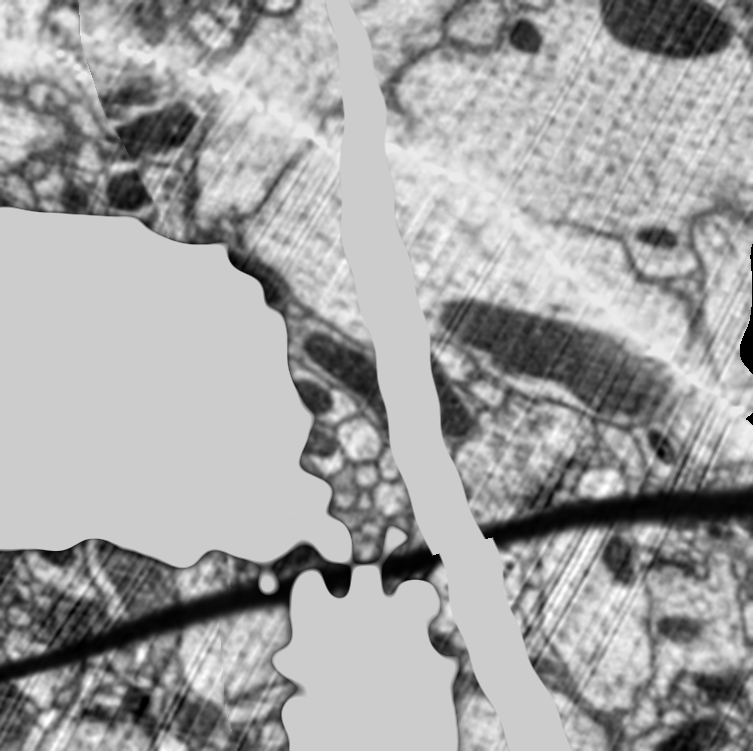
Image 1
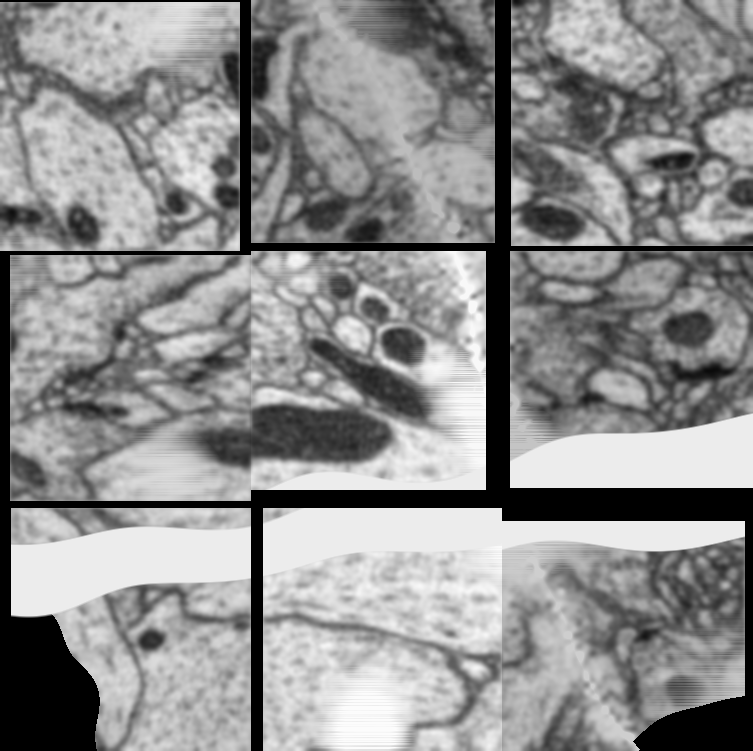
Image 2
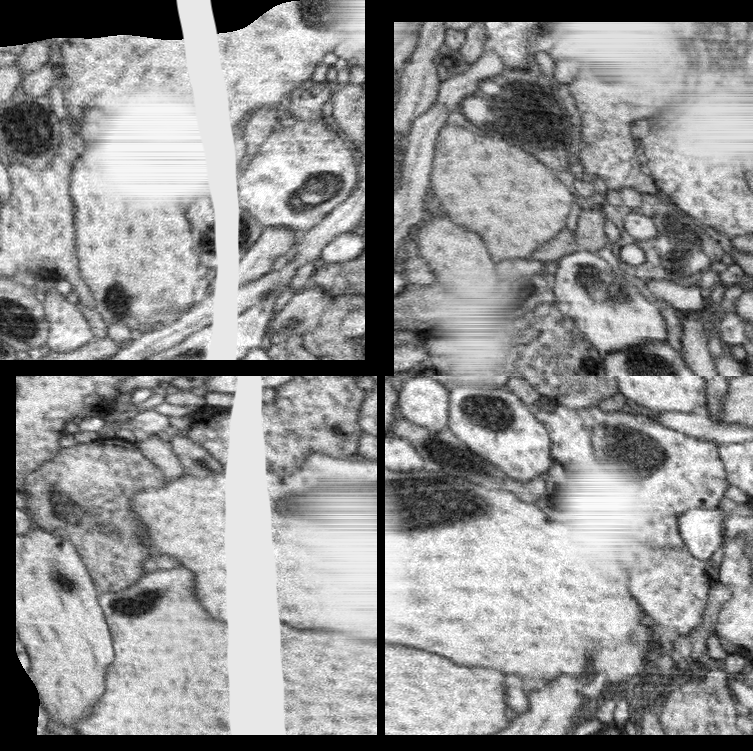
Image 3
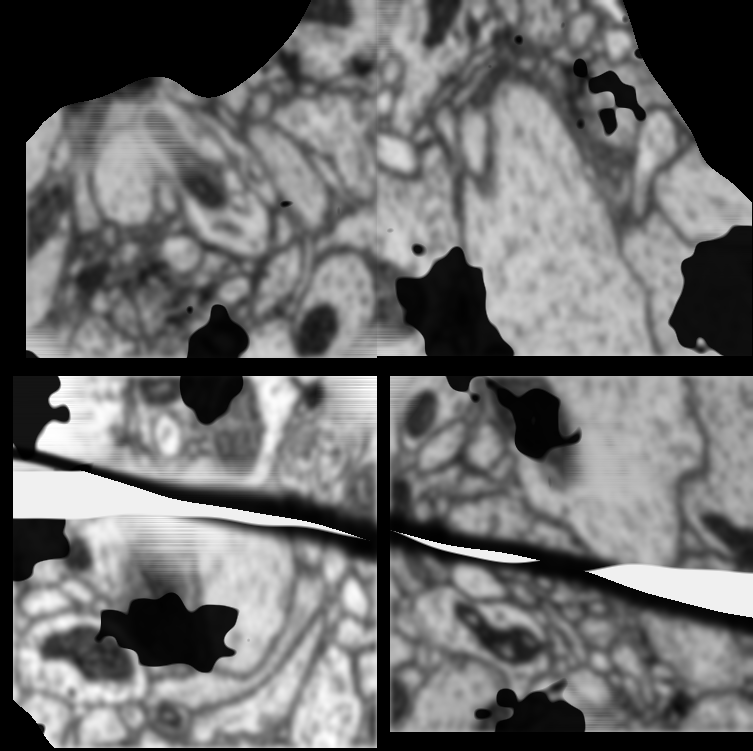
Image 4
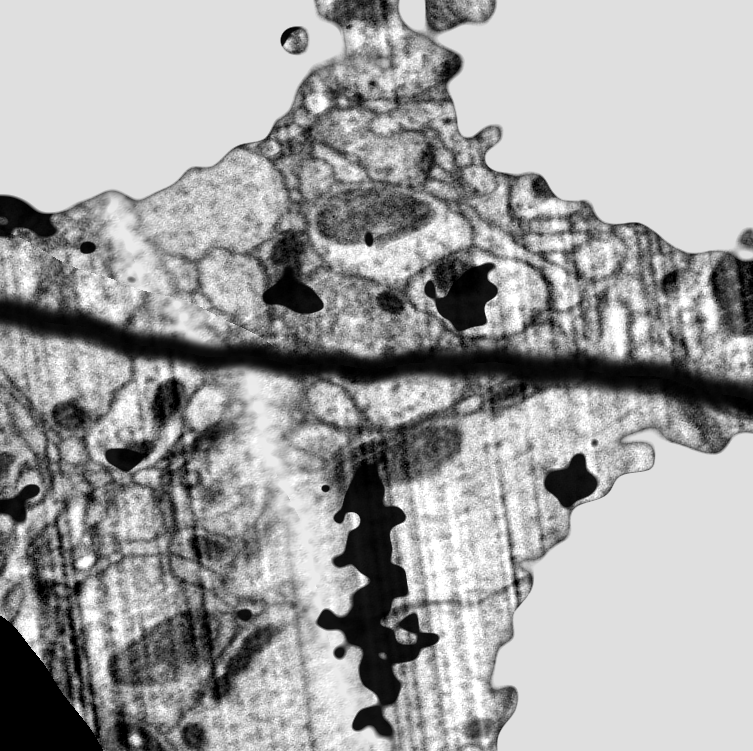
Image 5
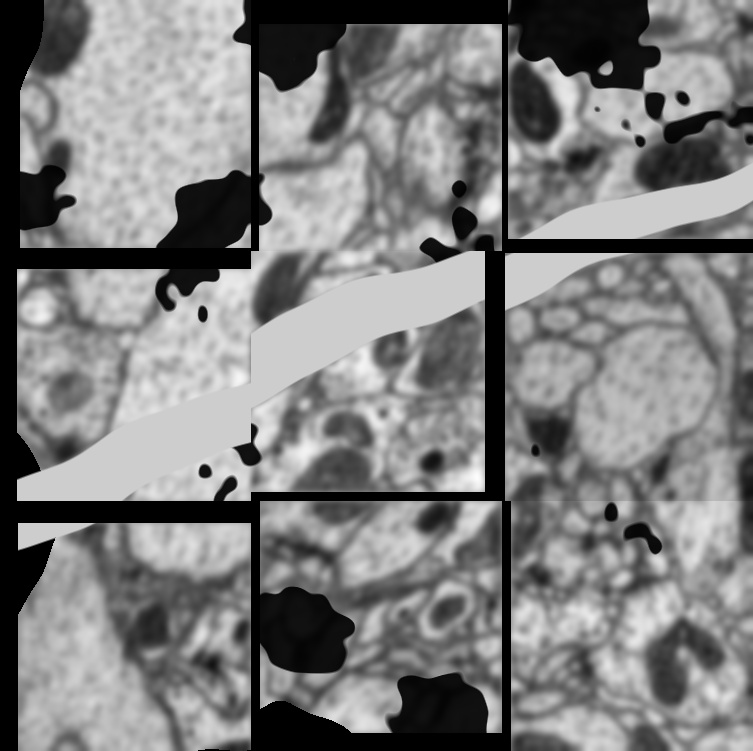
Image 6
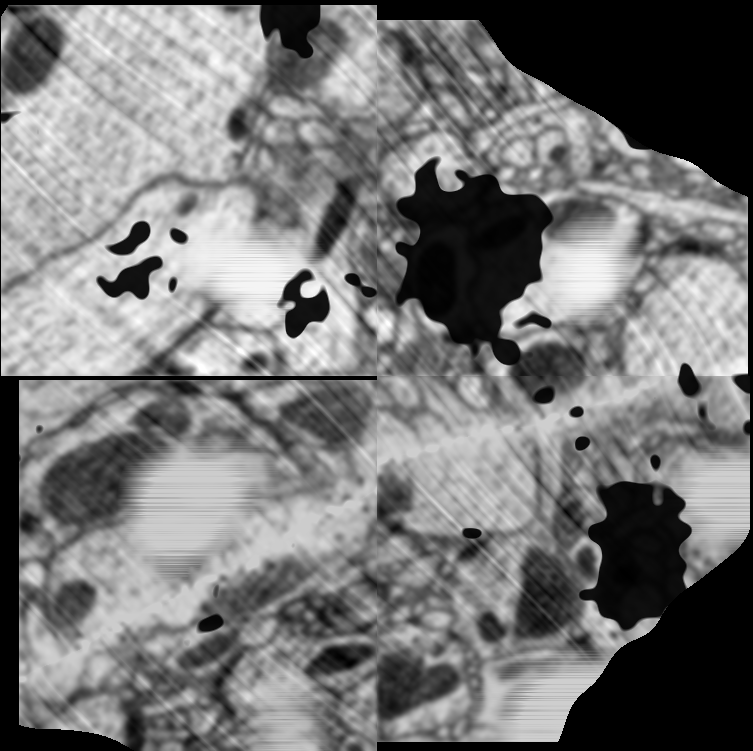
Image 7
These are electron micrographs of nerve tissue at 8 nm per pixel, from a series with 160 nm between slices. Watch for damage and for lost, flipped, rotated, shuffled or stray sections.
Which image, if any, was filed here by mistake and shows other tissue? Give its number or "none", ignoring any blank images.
none

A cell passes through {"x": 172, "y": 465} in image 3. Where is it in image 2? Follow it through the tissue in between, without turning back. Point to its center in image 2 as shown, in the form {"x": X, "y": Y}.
{"x": 128, "y": 408}

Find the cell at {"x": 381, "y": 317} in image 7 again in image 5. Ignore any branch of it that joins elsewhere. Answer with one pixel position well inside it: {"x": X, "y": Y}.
{"x": 205, "y": 408}

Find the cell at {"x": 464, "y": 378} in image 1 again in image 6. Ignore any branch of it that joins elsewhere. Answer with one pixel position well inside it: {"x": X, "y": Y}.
{"x": 373, "y": 250}

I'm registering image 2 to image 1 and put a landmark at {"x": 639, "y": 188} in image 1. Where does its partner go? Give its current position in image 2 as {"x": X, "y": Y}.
{"x": 177, "y": 679}

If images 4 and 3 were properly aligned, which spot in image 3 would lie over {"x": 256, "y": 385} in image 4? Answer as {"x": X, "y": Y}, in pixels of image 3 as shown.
{"x": 636, "y": 324}

